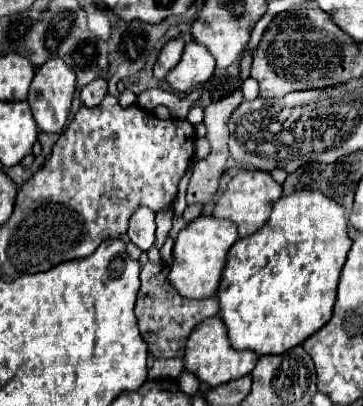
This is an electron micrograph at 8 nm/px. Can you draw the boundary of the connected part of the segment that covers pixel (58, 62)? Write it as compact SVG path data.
M58 56L50 58L46 64L42 64L36 70L36 76L30 86L28 104L30 104L32 114L36 118L36 126L42 132L62 132L64 130L72 100L74 100L74 92L76 92L76 74L72 70L68 70L68 66L62 58L58 58Z

